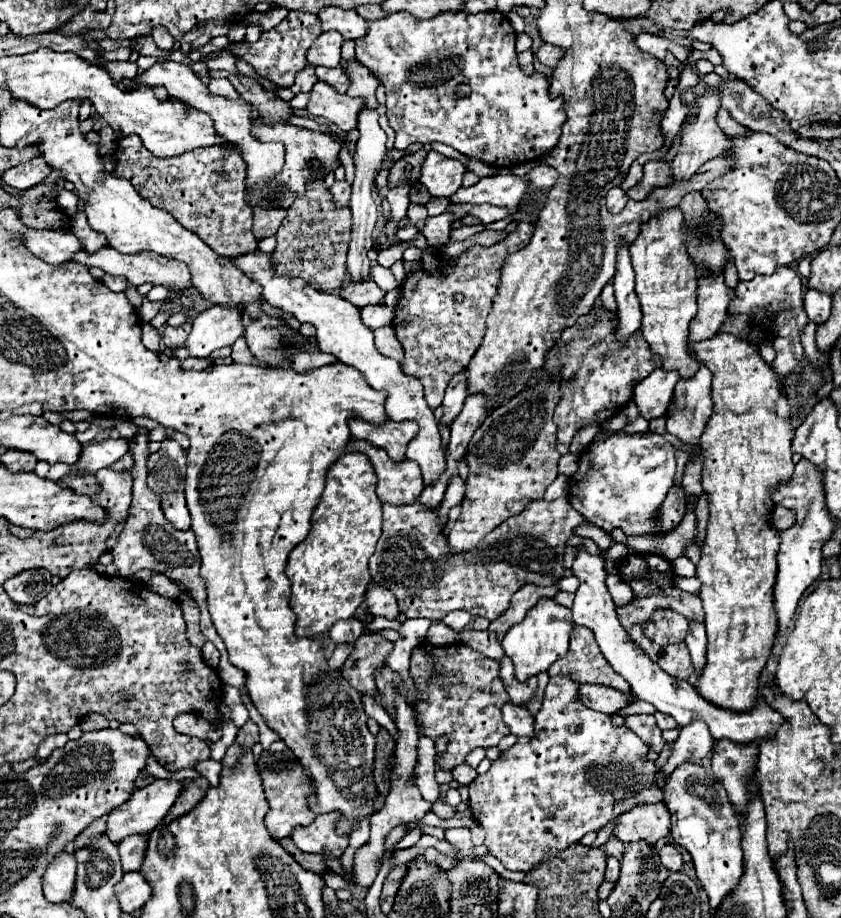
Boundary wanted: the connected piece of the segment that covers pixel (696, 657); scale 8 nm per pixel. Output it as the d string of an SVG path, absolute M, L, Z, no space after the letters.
M690 621L690 625L692 625L692 629L690 629L688 637L684 639L684 643L690 649L694 671L700 675L704 665L706 665L706 631L704 631L702 623L692 623Z

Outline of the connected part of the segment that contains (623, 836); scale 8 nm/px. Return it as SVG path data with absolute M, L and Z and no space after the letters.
M662 801L636 805L634 809L620 815L614 835L624 843L644 839L654 845L658 839L670 835L670 813Z

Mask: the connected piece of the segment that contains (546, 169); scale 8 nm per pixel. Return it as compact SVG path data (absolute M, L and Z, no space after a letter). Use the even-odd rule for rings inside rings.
M536 163L530 169L530 173L526 175L526 179L536 189L550 189L558 179L558 171L554 167L550 167L548 163Z

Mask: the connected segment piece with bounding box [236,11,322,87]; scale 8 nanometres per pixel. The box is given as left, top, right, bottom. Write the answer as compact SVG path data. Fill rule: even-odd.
M290 11L288 17L280 25L276 25L270 31L264 31L262 37L254 45L238 43L236 55L240 55L244 61L248 61L260 77L264 77L280 87L290 87L294 83L296 73L300 73L306 65L308 47L314 43L314 39L320 33L322 33L322 29L320 29L320 21L316 15L310 15L304 11L302 13Z

